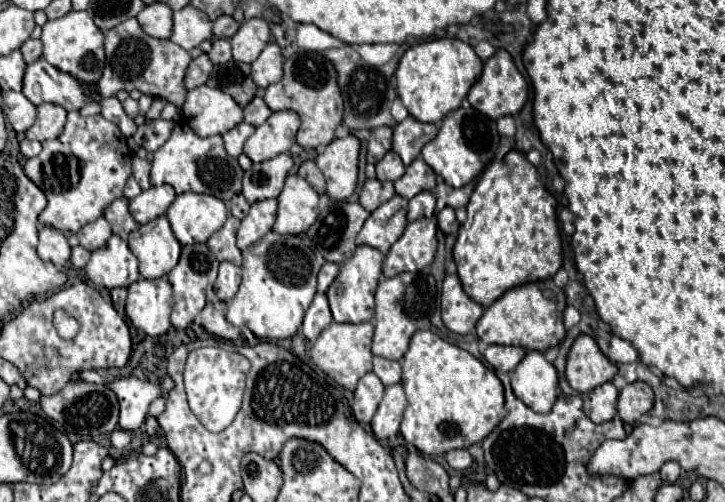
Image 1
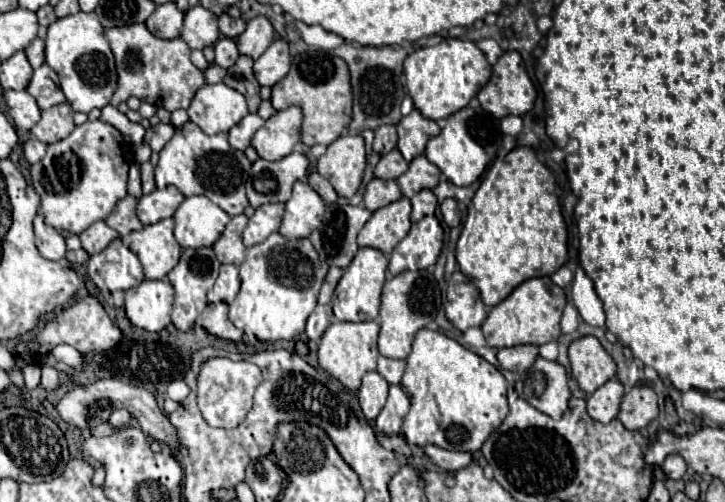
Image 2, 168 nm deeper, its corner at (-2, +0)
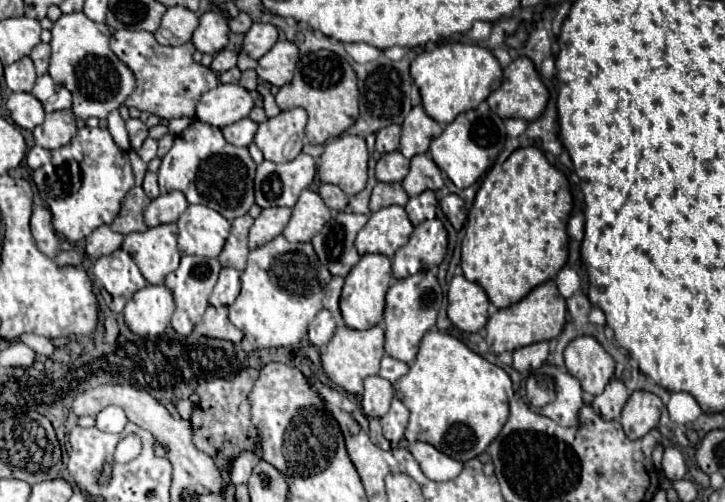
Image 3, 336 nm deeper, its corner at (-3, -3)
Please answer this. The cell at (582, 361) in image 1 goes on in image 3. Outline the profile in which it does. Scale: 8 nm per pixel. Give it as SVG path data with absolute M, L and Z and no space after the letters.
M593 337L573 339L563 355L567 371L581 381L583 391L599 395L613 377L615 361Z

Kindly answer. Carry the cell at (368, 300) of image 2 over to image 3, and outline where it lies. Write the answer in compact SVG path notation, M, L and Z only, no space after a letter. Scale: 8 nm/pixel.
M363 255L361 261L345 277L345 287L341 293L341 315L351 329L369 329L383 319L385 293L391 285L391 261L385 255Z

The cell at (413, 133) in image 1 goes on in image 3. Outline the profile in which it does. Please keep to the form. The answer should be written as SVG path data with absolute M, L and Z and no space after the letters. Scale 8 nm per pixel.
M421 105L413 107L407 119L403 121L403 133L401 133L401 147L399 151L411 159L415 155L427 153L431 139L438 137L443 129L436 121L433 121Z

